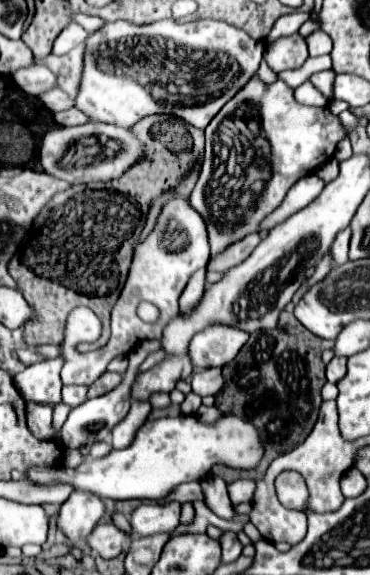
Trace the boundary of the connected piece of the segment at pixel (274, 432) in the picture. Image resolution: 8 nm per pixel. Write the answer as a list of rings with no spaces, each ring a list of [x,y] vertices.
[[[284,311],[278,325],[268,331],[254,331],[234,361],[222,367],[224,387],[214,395],[216,409],[224,415],[236,415],[252,423],[258,429],[264,455],[256,469],[232,469],[226,465],[214,465],[212,475],[226,479],[228,483],[250,477],[259,480],[265,475],[268,463],[278,455],[298,447],[312,431],[318,409],[320,409],[320,389],[326,383],[322,351],[330,349],[332,341],[324,341],[312,335],[292,313]]]

